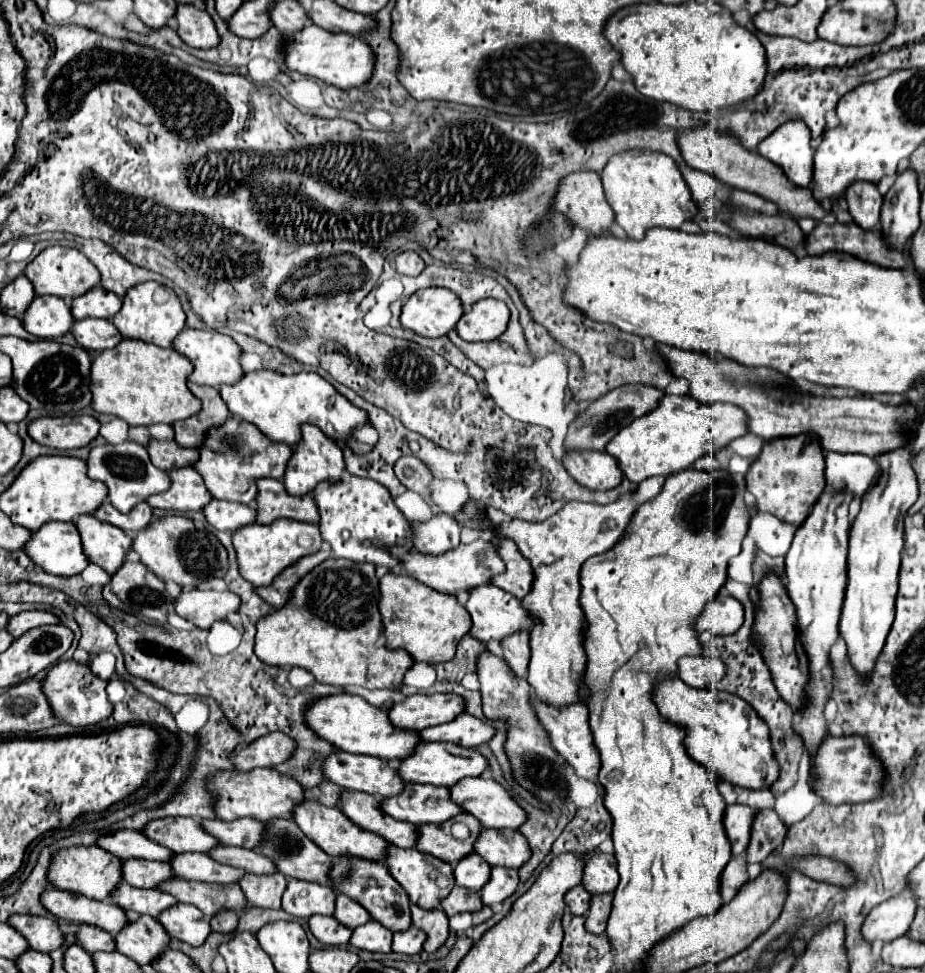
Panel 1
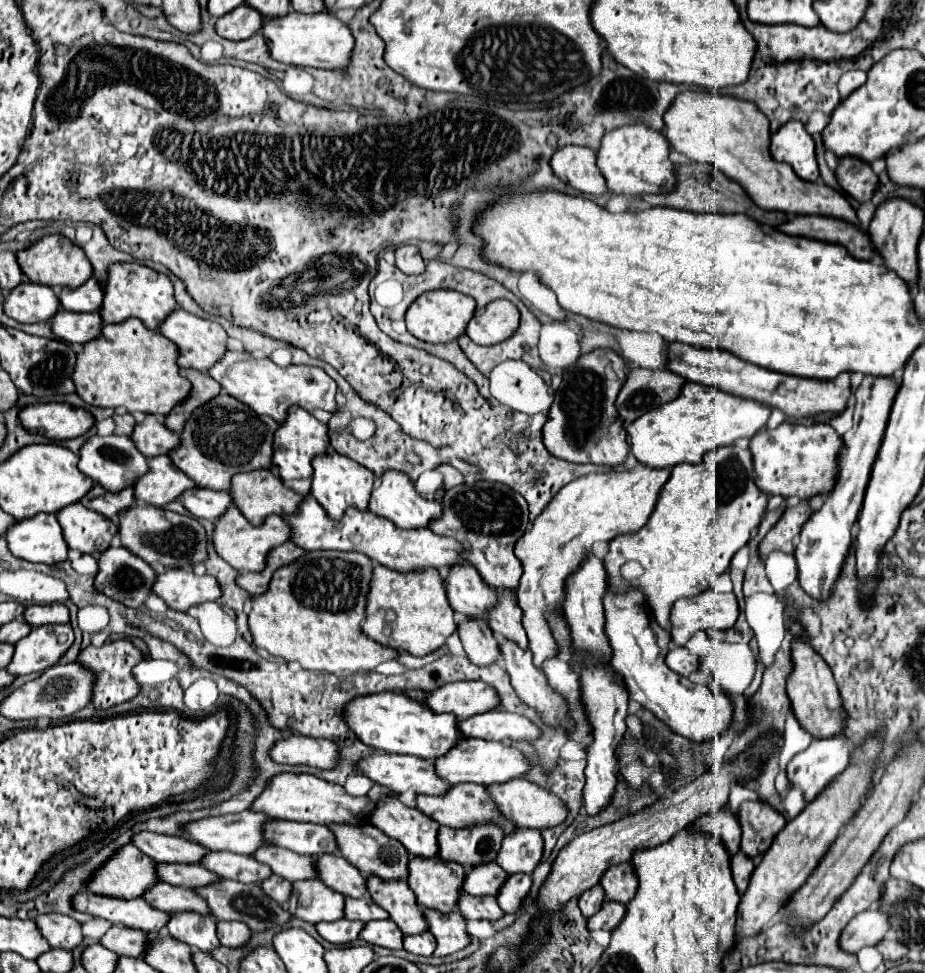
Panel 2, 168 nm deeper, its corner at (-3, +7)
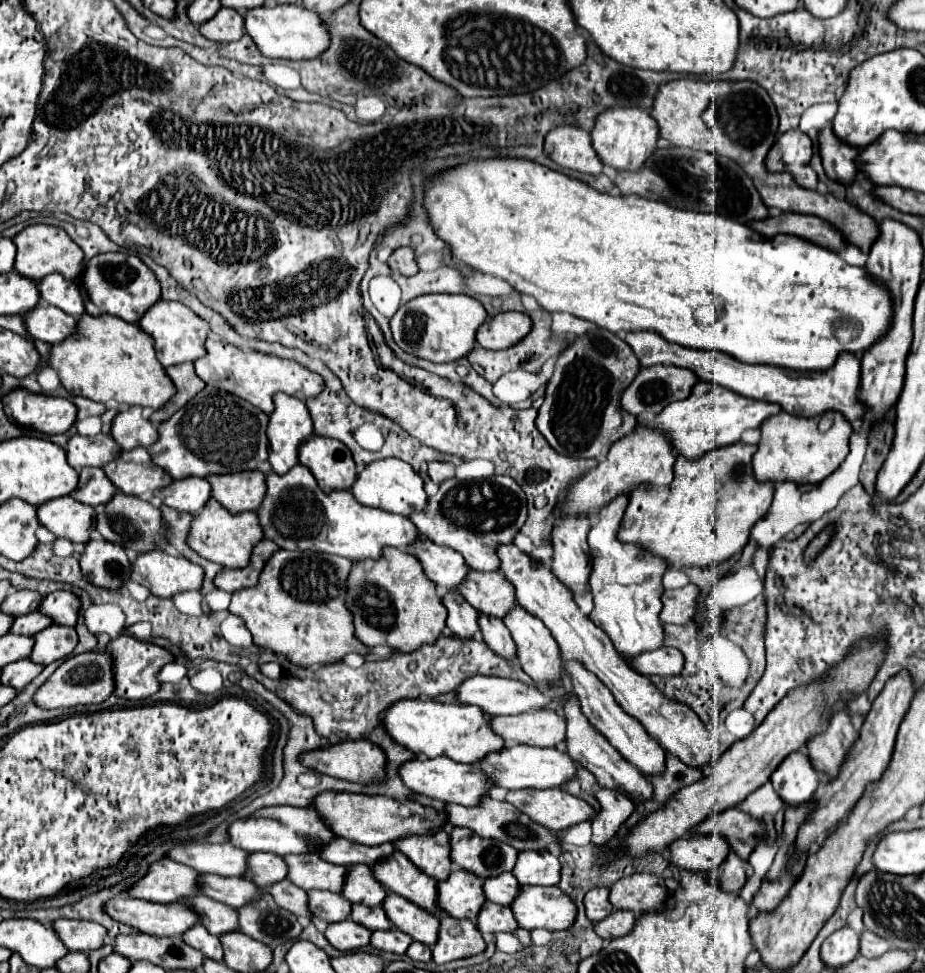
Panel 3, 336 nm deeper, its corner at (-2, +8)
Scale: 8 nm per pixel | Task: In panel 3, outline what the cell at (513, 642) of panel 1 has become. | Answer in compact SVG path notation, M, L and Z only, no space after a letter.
M469 571L459 593L481 613L497 619L505 619L515 607L513 585L499 571L481 573Z

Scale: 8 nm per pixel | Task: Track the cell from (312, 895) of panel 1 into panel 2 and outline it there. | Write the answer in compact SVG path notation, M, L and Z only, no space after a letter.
M320 880L294 882L290 912L310 924L334 922L344 916L344 896L338 896L338 892L326 888Z

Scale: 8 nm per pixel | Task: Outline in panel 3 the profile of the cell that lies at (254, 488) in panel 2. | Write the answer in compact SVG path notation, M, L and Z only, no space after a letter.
M241 471L233 475L209 475L207 481L213 487L213 497L237 515L241 511L257 511L267 491L265 479L261 471Z

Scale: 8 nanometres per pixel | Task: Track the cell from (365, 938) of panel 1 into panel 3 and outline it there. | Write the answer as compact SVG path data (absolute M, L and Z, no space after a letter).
M391 927L389 931L373 931L371 935L371 945L381 951L391 951L403 955L411 943L411 937L405 935L403 931Z

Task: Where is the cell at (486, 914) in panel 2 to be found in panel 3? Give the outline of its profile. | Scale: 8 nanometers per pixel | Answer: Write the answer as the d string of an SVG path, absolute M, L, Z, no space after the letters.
M485 903L481 915L477 915L477 929L481 933L499 933L499 931L515 931L519 925L509 907L501 907L497 903Z

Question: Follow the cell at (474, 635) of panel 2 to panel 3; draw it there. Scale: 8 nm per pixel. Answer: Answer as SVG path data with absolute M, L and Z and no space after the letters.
M451 591L443 597L443 603L449 611L447 627L459 639L473 639L479 633L479 611L457 591Z

